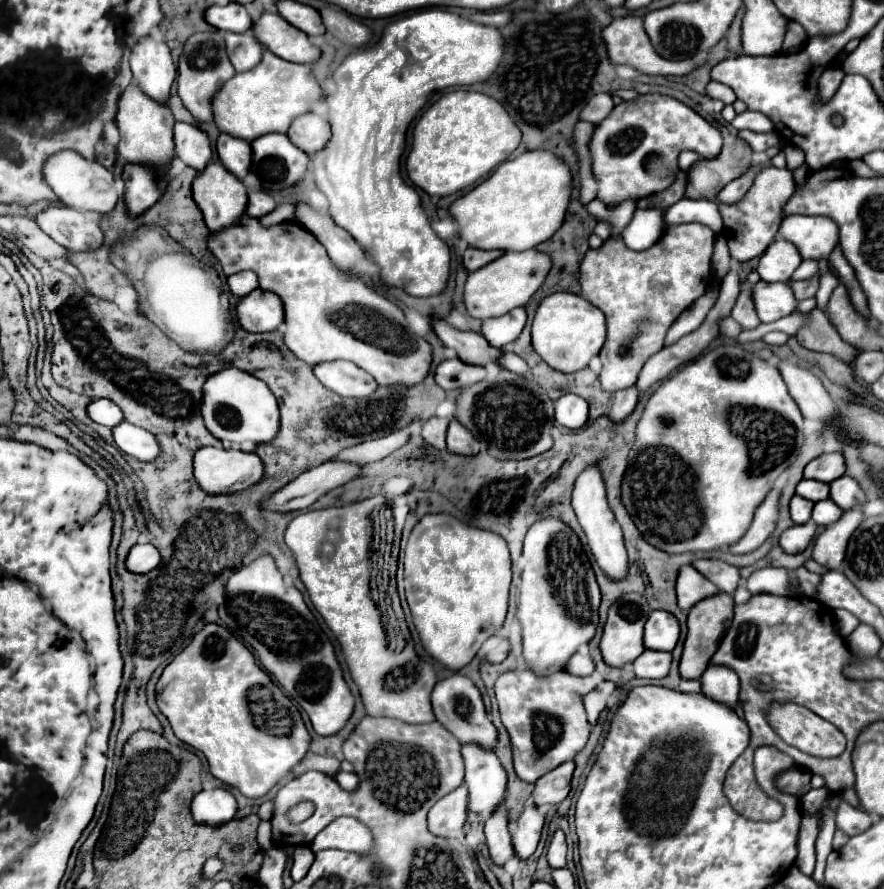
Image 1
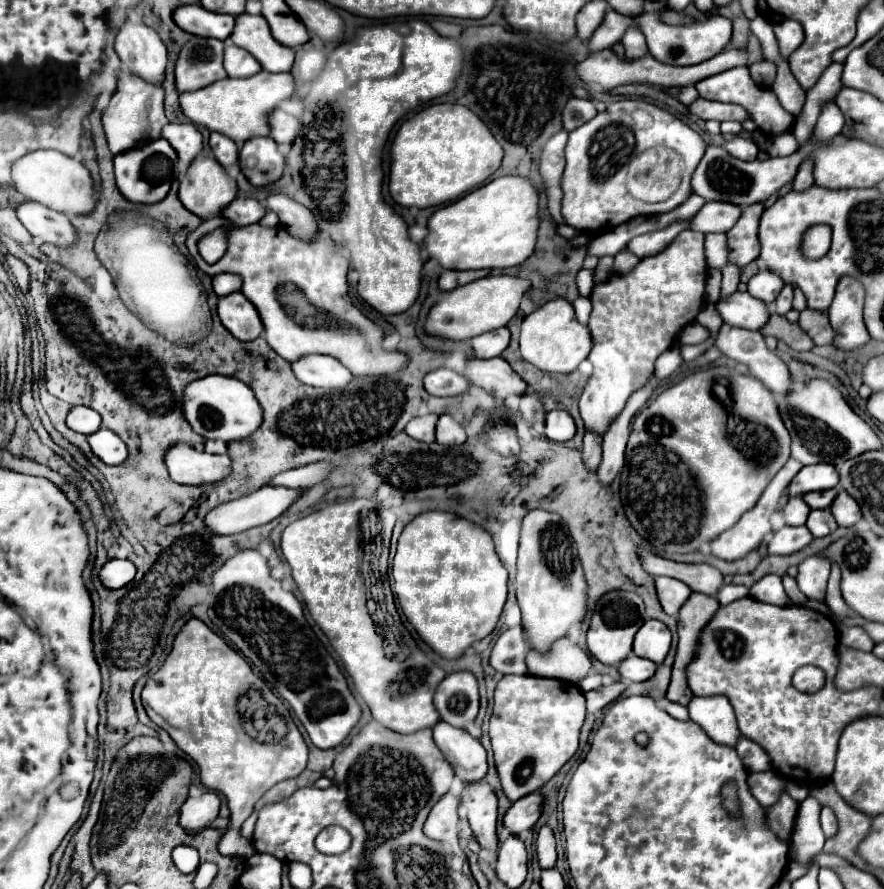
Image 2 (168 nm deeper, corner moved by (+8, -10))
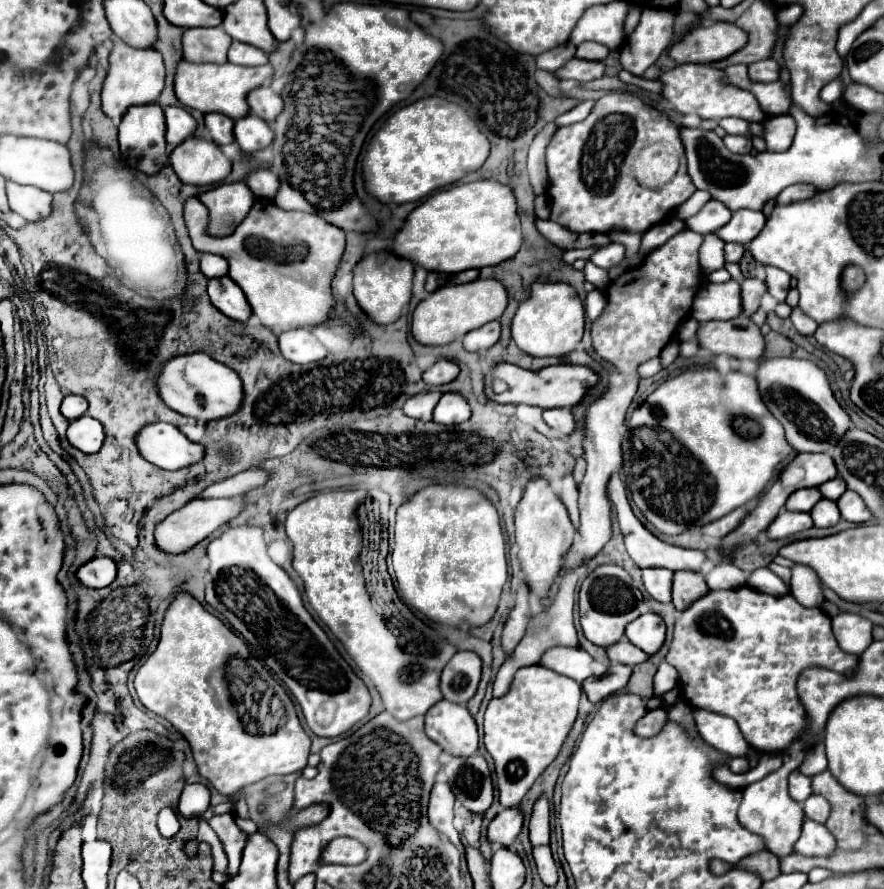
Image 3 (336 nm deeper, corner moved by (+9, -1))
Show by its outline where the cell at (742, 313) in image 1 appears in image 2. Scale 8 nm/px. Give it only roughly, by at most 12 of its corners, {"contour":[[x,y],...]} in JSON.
{"contour":[[722,325],[714,343],[772,393],[788,393],[786,363],[758,331]]}

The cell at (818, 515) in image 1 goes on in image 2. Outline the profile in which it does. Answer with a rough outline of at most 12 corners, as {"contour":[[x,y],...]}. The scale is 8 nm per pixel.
{"contour":[[830,509],[810,513],[806,527],[814,537],[836,531]]}

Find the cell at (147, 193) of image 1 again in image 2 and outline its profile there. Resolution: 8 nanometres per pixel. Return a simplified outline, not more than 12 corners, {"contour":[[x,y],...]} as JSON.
{"contour":[[164,137],[114,157],[118,189],[158,203],[178,177]]}

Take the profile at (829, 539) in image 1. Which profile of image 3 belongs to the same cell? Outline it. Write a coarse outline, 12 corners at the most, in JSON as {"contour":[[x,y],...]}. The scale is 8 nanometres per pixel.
{"contour":[[793,566],[791,594],[807,608],[825,602],[813,568]]}

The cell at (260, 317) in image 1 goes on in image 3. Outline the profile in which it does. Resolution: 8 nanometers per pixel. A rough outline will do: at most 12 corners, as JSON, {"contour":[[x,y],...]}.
{"contour":[[229,276],[209,280],[213,306],[239,322],[251,318],[243,290]]}

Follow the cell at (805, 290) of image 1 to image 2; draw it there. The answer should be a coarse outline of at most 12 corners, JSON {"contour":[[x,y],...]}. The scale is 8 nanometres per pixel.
{"contour":[[784,285],[774,311],[786,315],[792,309],[792,285]]}

